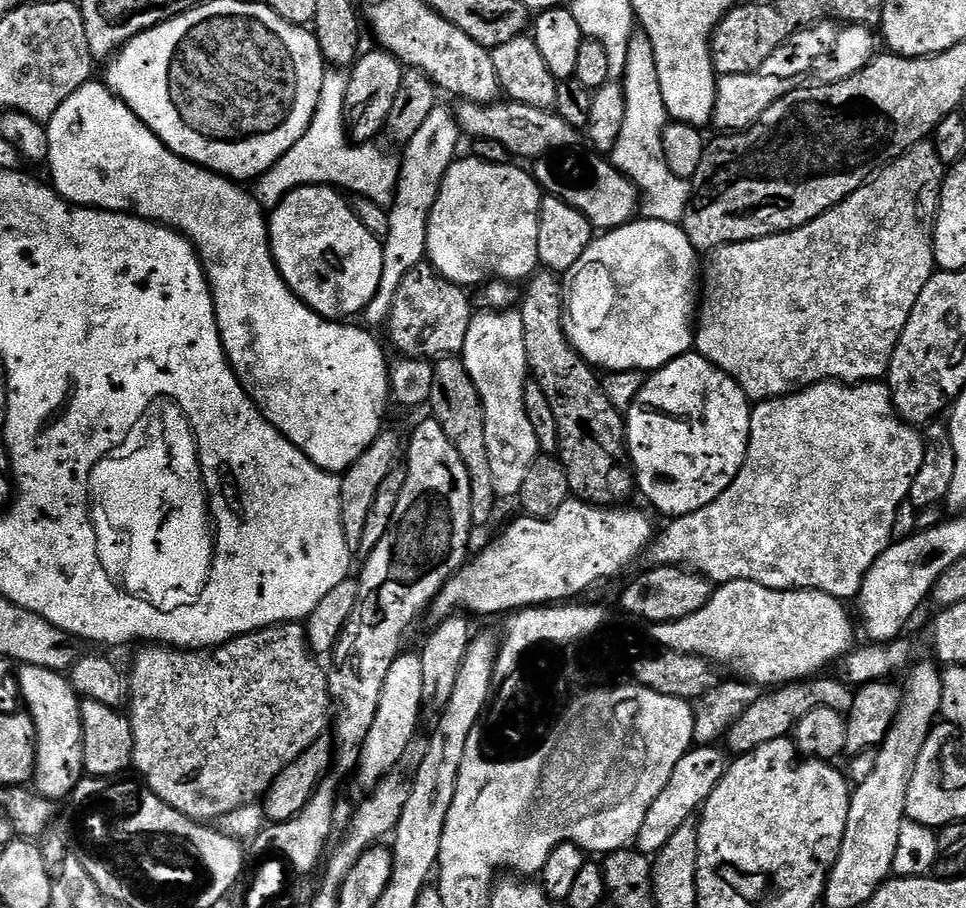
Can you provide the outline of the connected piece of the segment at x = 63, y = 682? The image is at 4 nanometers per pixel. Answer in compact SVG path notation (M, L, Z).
M23 665L19 669L20 699L36 728L36 767L34 788L41 796L57 802L71 797L76 783L85 775L82 758L81 697L72 689L67 675L42 666Z

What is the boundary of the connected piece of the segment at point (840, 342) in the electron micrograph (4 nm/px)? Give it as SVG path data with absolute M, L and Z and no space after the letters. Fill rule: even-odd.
M932 142L914 145L910 151L893 160L890 164L885 164L868 183L862 185L854 194L850 194L841 204L835 204L829 212L824 212L818 218L814 218L809 224L803 224L800 228L795 228L789 232L779 232L773 236L763 236L757 240L743 240L737 244L723 244L721 248L713 248L707 253L706 259L702 264L702 295L698 300L698 323L694 328L694 348L700 355L705 356L715 368L721 368L725 374L736 381L740 388L746 393L749 401L759 402L774 399L780 396L787 396L789 393L797 391L798 386L809 386L820 384L824 381L837 381L843 385L856 385L864 381L883 381L888 374L888 367L892 361L894 350L898 346L898 338L902 334L902 330L906 326L906 322L910 318L910 314L914 310L914 304L918 302L918 296L922 294L922 290L926 287L926 282L930 282L933 272L937 271L936 251L932 245L932 234L936 223L936 209L940 207L940 187L944 184L946 175L946 165L943 160L936 154L936 145Z

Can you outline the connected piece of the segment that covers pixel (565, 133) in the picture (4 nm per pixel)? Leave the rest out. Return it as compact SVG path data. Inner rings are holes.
M493 102L491 104L461 103L458 109L458 121L461 133L472 135L476 140L493 140L502 142L513 156L532 156L539 158L549 154L560 154L571 144L582 140L581 133L569 126L555 111L535 108L515 102Z

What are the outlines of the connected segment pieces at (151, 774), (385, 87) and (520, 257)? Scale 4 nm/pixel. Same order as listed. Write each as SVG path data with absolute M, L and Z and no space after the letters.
M295 623L291 624L273 624L270 628L259 628L256 632L247 632L245 636L236 636L233 640L229 640L227 644L221 644L211 650L181 650L171 646L144 646L140 653L132 660L132 672L130 668L130 675L128 676L128 691L130 693L130 719L132 721L132 733L134 734L134 754L132 755L132 768L141 776L143 783L156 795L162 798L162 802L166 802L170 806L174 806L174 810L178 810L182 814L186 814L192 820L199 820L201 822L216 822L220 816L230 814L231 811L238 810L244 804L250 804L259 801L267 792L268 787L273 784L278 775L284 767L290 762L294 762L301 756L302 753L315 744L317 740L325 735L324 731L329 731L330 717L334 712L334 701L332 698L331 690L328 688L328 672L323 668L318 661L312 660L314 653L308 647L308 638L303 627L297 626Z
M365 51L356 60L348 76L348 92L344 95L346 127L351 139L356 142L375 141L375 136L385 131L394 100L398 98L398 92L404 86L404 65L389 52L375 51Z
M456 158L446 170L437 200L428 215L426 256L432 267L441 272L451 284L459 284L465 290L472 290L472 287L475 289L493 280L524 282L537 271L540 264L538 226L542 189L531 171L524 169L523 172L522 169L515 168L514 164L491 164L475 158Z

